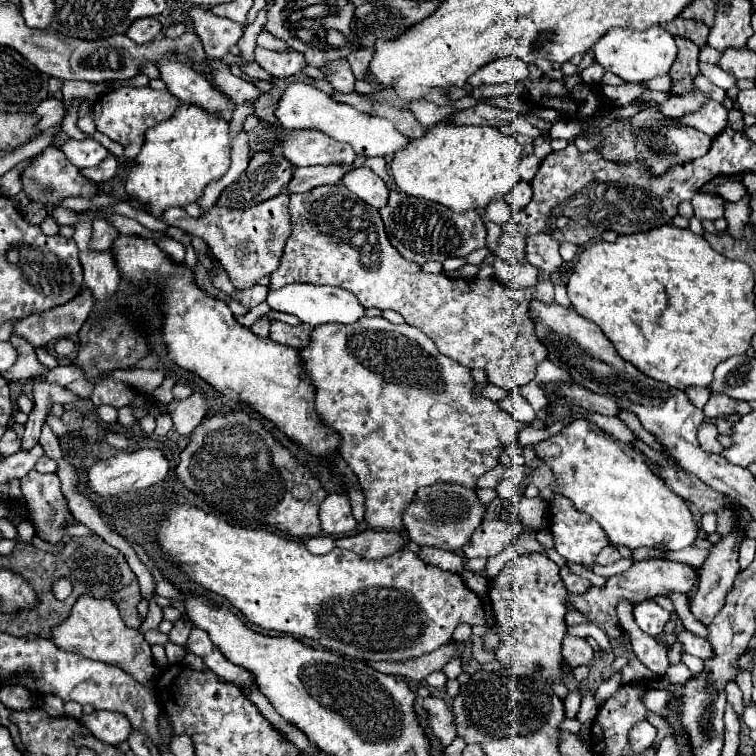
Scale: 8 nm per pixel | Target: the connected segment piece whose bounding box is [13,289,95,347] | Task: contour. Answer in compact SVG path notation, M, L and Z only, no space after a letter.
M83 289L79 297L61 307L31 315L21 323L15 323L13 333L25 337L33 347L53 345L61 337L75 335L89 317L93 305L93 293L89 289Z

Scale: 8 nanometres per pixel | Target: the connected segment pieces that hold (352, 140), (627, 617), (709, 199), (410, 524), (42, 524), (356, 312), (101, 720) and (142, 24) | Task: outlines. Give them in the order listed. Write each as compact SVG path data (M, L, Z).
M303 81L289 83L289 87L285 89L283 97L275 107L275 117L283 129L317 129L329 133L329 137L341 143L349 143L355 149L355 153L361 157L393 155L395 151L399 151L409 143L409 139L403 133L399 133L389 119L375 115L361 115L355 107L335 103L327 93Z
M621 603L621 607L617 607L617 611L621 611L621 627L625 627L629 639L631 639L631 647L635 657L655 675L663 675L669 667L669 659L667 659L667 647L661 645L655 637L645 635L635 619L633 619L633 607L629 607L629 603Z
M697 193L691 203L693 203L693 209L695 209L695 217L701 219L701 221L703 219L715 221L715 219L723 217L723 213L725 213L725 201L719 195Z
M437 483L433 487L417 491L417 499L407 505L403 523L405 529L417 545L439 547L445 551L459 551L465 543L469 543L473 531L481 525L485 513L485 505L475 497L475 489L461 485L445 485Z
M35 469L25 475L25 479L19 481L21 483L21 491L27 499L27 509L29 509L29 521L35 529L35 535L41 537L45 543L49 545L57 545L61 543L65 537L75 537L75 535L85 535L89 533L89 529L79 523L71 509L67 507L67 499L65 495L61 493L61 479L55 475L55 473L49 473L49 475L41 475L37 473Z
M293 283L289 287L277 289L277 291L269 291L267 297L267 305L273 311L281 311L281 313L291 313L295 317L299 317L301 323L309 323L309 325L321 325L321 323L355 323L357 319L361 319L365 315L365 309L361 307L361 303L357 303L355 295L349 295L349 291L341 289L341 287L329 287L329 285L301 285L301 283Z
M93 711L89 715L83 715L81 721L99 741L107 745L119 745L127 741L127 737L133 731L129 719L123 713L113 711Z
M153 17L137 19L137 21L127 29L129 39L133 39L135 43L151 43L159 33L161 33L161 23L159 23L157 19L153 19Z

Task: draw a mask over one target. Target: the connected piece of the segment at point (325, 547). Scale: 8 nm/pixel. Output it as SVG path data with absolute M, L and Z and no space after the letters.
M317 535L317 537L307 539L305 545L307 545L307 549L309 549L311 553L321 555L321 553L329 553L329 551L335 547L335 539L333 539L331 535Z

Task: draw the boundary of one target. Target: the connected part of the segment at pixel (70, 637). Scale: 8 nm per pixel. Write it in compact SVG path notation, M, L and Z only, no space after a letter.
M83 595L77 599L77 603L71 609L71 615L51 629L53 643L63 651L73 651L77 655L83 655L93 661L119 665L129 675L133 675L141 685L151 685L155 677L151 647L145 641L141 631L125 627L117 615L117 605L109 603L105 599L93 599L89 595Z

